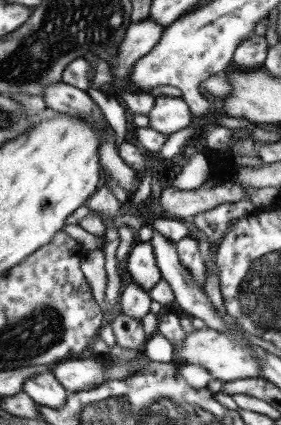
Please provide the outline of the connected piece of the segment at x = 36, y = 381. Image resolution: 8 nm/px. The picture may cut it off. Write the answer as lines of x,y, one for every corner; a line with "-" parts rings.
51,370
30,377
24,383
22,391
38,405
53,409
63,407
67,403
69,394
64,385
57,381

